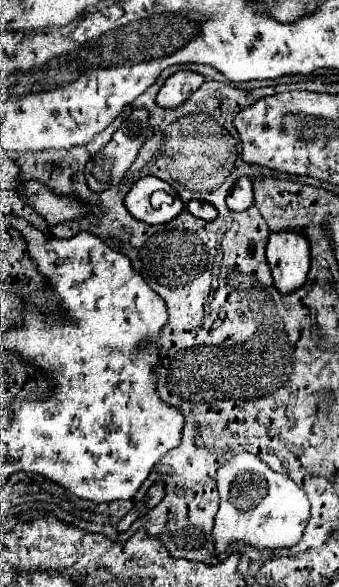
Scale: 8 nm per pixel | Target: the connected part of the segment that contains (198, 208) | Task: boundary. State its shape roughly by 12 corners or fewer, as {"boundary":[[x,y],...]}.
{"boundary":[[193,200],[187,204],[193,216],[213,222],[217,218],[209,202]]}

